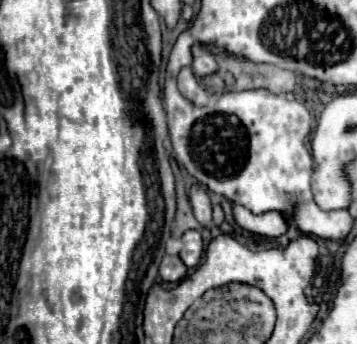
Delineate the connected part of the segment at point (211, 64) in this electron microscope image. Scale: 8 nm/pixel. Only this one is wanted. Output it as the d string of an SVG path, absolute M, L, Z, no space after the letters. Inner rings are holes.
M194 46L192 48L192 54L194 54L194 62L192 62L192 70L198 78L206 78L206 76L212 76L216 70L218 70L218 62L216 62L216 56L210 54L204 46Z

